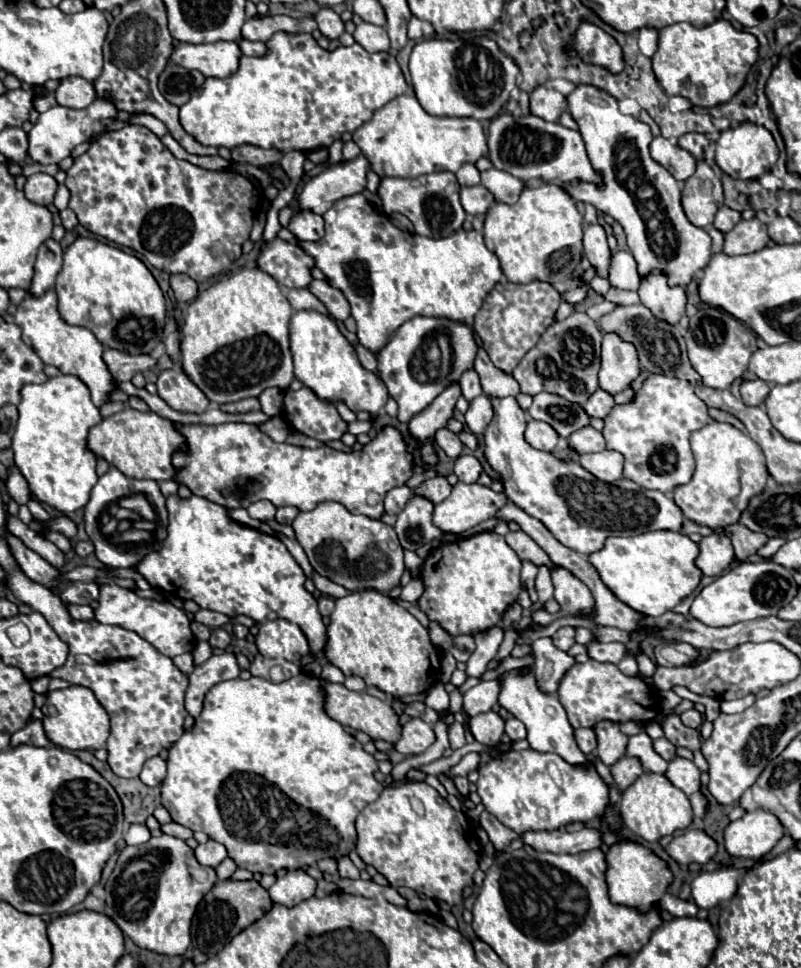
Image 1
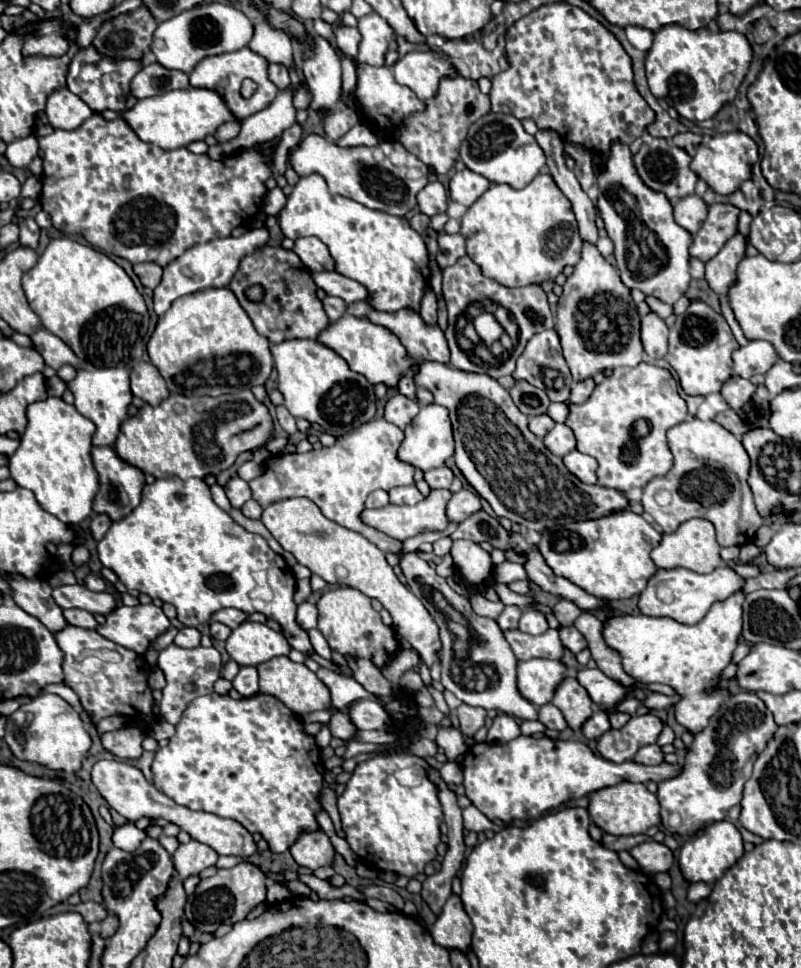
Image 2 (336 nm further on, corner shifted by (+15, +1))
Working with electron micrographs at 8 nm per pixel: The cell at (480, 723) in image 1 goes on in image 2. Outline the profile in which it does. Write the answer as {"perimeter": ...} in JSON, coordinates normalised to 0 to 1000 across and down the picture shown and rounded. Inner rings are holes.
{"perimeter":[[[576,727],[571,731],[571,742],[573,742],[573,752],[581,760],[591,762],[593,756],[605,748],[608,736],[603,731],[591,731],[586,727]]]}

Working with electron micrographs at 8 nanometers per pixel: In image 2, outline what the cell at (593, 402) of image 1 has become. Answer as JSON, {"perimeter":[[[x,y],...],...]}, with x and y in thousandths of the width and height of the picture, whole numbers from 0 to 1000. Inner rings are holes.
{"perimeter":[[[733,390],[733,393],[728,393],[728,395],[715,397],[710,417],[728,417],[728,415],[730,415],[730,413],[738,409],[740,401],[743,401],[743,395],[740,395],[738,390]]]}

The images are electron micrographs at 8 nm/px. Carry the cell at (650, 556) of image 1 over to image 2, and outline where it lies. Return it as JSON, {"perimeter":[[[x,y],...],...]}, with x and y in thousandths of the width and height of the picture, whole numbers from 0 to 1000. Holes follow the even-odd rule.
{"perimeter":[[[788,527],[763,531],[760,535],[715,539],[705,548],[710,548],[708,554],[680,552],[670,564],[693,593],[700,593],[745,618],[780,620],[800,614],[810,597],[820,591],[810,570],[825,560],[825,550]]]}

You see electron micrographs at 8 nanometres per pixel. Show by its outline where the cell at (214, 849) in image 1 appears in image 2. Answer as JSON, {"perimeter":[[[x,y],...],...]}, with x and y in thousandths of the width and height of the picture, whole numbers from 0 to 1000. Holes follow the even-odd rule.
{"perimeter":[[[238,868],[233,872],[223,872],[223,876],[216,882],[216,893],[218,893],[221,905],[231,909],[238,903],[248,903],[258,895],[266,895],[271,886],[273,882],[263,874]]]}

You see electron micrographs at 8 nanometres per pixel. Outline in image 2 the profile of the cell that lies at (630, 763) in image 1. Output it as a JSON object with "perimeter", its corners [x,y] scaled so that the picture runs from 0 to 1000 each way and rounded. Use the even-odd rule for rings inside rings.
{"perimeter":[[[818,738],[790,740],[775,754],[760,754],[760,758],[753,758],[745,764],[745,775],[760,787],[783,787],[798,773],[818,769],[828,750],[830,748]]]}

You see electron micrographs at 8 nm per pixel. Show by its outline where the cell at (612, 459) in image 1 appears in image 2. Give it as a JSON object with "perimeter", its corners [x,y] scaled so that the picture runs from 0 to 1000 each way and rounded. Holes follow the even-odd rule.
{"perimeter":[[[715,465],[708,471],[703,471],[703,477],[710,483],[710,488],[718,490],[730,500],[745,500],[745,490],[743,490],[745,475],[740,471],[733,471],[733,469],[725,469],[723,465]]]}

